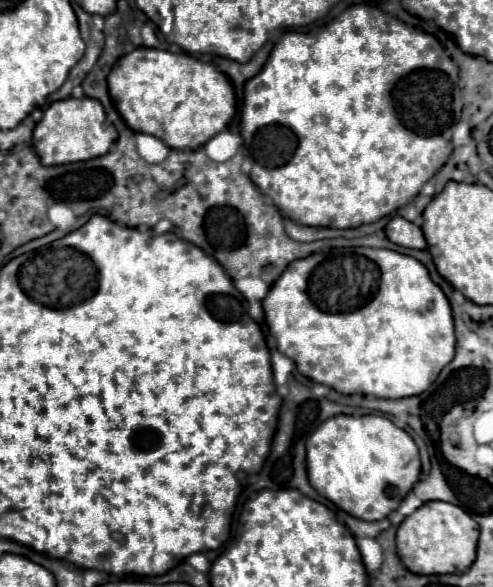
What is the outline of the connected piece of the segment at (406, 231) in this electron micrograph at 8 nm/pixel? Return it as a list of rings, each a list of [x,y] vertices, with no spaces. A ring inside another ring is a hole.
[[[395,216],[389,220],[389,224],[385,226],[385,234],[391,242],[403,246],[403,248],[419,248],[423,250],[427,246],[425,236],[421,232],[421,228],[401,216]]]

